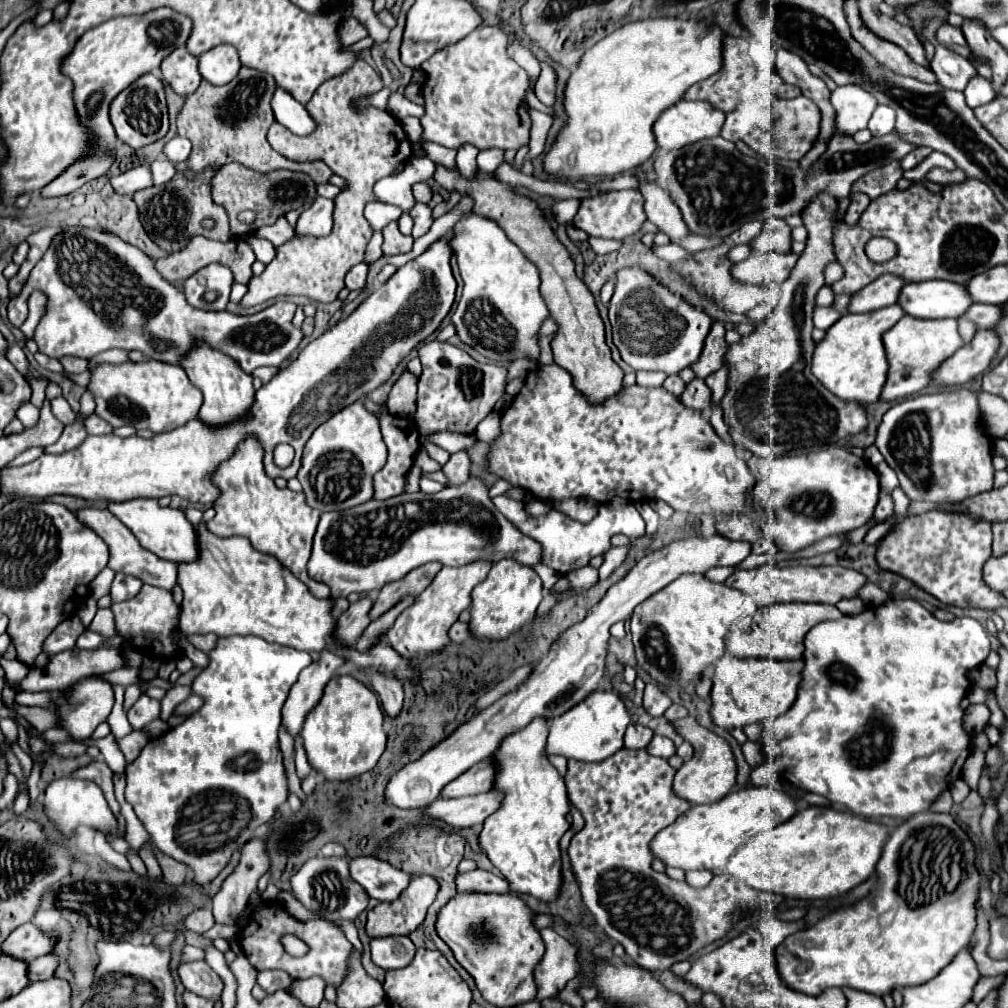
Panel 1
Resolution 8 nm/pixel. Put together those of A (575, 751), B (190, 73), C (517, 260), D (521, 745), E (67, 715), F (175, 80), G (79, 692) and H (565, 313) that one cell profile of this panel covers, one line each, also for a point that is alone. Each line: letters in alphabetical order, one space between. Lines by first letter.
A
B F
C
D
E G
H

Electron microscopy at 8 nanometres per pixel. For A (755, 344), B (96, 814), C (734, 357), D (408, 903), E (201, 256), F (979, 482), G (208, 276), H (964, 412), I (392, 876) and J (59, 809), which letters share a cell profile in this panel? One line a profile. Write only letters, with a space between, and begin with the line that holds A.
A C
B J
D
E
F H
G
I

